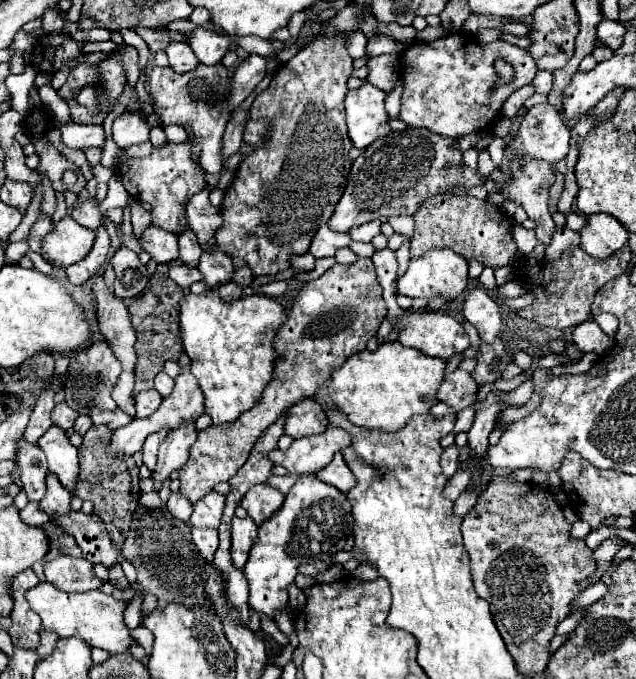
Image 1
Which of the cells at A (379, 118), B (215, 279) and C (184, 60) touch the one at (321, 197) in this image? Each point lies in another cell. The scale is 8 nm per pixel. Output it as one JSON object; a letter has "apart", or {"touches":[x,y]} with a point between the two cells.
{"A":{"touches":[346,121]},"B":{"touches":[227,254]},"C":"apart"}

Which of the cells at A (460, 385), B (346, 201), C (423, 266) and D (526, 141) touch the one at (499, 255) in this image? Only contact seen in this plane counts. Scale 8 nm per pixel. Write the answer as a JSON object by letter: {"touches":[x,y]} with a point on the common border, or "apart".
{"A":"apart","B":{"touches":[426,199]},"C":{"touches":[440,249]},"D":"apart"}

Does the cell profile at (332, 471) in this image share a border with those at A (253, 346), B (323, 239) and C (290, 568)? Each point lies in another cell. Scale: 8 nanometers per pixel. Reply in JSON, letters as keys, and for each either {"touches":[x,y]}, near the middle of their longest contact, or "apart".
{"A":"apart","B":"apart","C":{"touches":[331,484]}}

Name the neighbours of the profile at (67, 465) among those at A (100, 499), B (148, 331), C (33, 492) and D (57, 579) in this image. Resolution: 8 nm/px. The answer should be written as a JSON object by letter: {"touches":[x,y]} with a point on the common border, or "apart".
{"A":{"touches":[78,470]},"B":"apart","C":{"touches":[44,456]},"D":"apart"}

